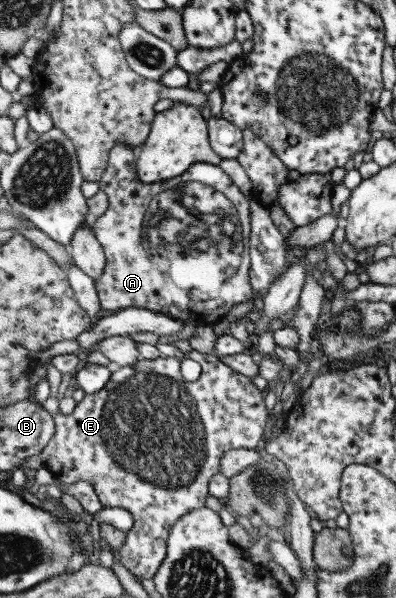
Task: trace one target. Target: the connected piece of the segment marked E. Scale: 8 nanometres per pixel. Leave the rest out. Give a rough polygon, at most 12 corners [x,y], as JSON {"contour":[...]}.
{"contour":[[217,356],[119,367],[39,453],[131,514],[151,579],[225,451],[256,449],[263,390]]}

